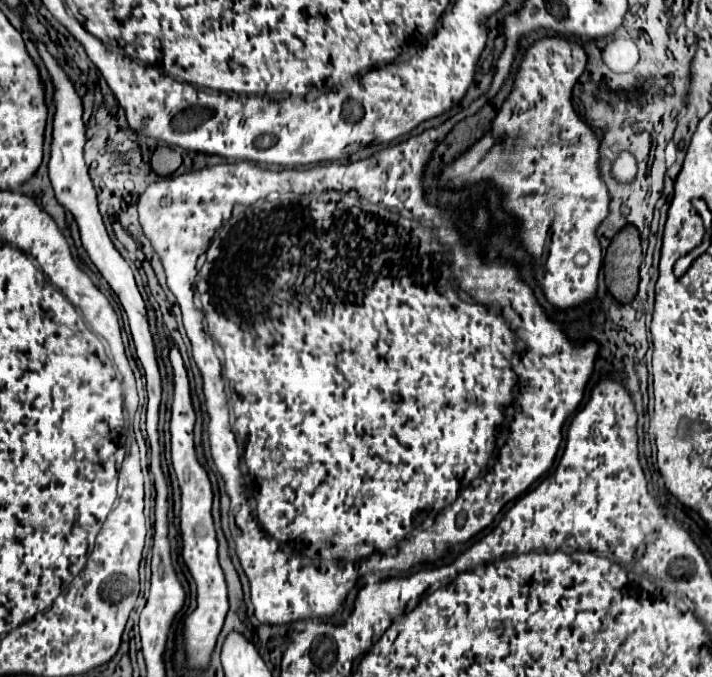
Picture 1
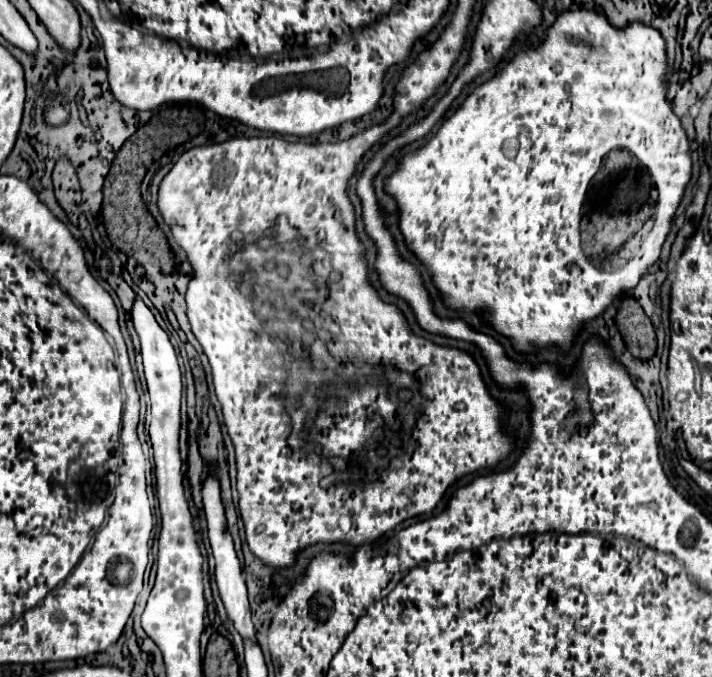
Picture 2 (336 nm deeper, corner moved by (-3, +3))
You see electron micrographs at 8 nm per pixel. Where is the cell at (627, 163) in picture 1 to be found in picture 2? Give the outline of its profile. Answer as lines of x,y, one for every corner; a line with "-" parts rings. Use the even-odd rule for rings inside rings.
580,9
568,11
568,13
564,13
562,17
558,17
556,25
548,29
546,39
544,39
538,47
528,49
528,51
520,51
520,53
512,59
512,63
508,63
508,65
504,67
504,71
502,71
500,75
496,75
496,77
490,79
488,83
480,85
472,95
468,95
466,101
462,103
462,107
438,129
438,133
436,133
420,151
408,153
408,155
402,159
400,169
398,169
396,173
392,173
392,177
386,181
386,191
392,193
392,195
398,199
398,205
400,205
400,229
402,229
402,233
404,233
404,237
406,237
406,243
408,243
410,249
428,265
428,269
430,269
432,275
434,275
436,287
442,291
442,295
444,295
444,299
446,299
446,303
448,303
450,307
454,307
454,309
460,309
460,307
462,307
462,309
468,309
468,311
482,311
482,313
486,315
486,321
492,323
496,331
500,331
502,335
514,339
514,345
516,345
518,351
530,351
534,345
536,345
536,347
556,345
556,347
560,347
560,349
568,349
584,321
590,321
590,319
598,317
598,315
610,305
610,301
614,299
614,295
618,295
618,293
628,293
630,289
633,289
638,284
645,274
649,273
650,265
652,265
654,261
658,261
658,257
660,257
662,243
664,243
664,239
666,239
666,235
668,235
668,231
670,231
670,219
674,217
674,211
676,211
676,207
678,207
678,203
680,203
680,197
682,197
684,187
686,187
686,183
690,181
690,173
692,173
690,145
688,145
686,131
684,131
680,119
672,113
672,109
670,109
668,103
666,103
664,75
666,75
666,47
664,47
664,39
662,39
662,35
660,35
660,31
656,31
656,29
652,29
652,27
646,27
646,25
640,25
640,23
630,23
626,29
620,29
620,31
618,31
618,29
610,27
608,21
606,21
602,15
594,13
594,11
580,11
-
586,187
588,187
588,205
584,207
584,215
582,215
582,203
584,203

